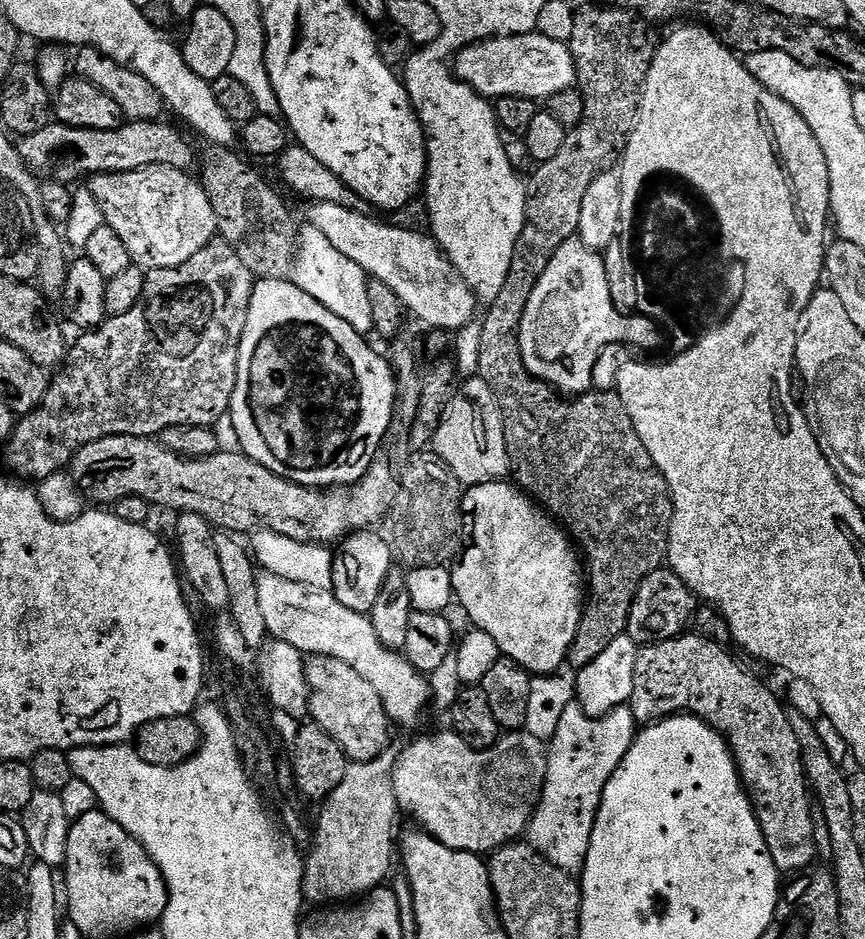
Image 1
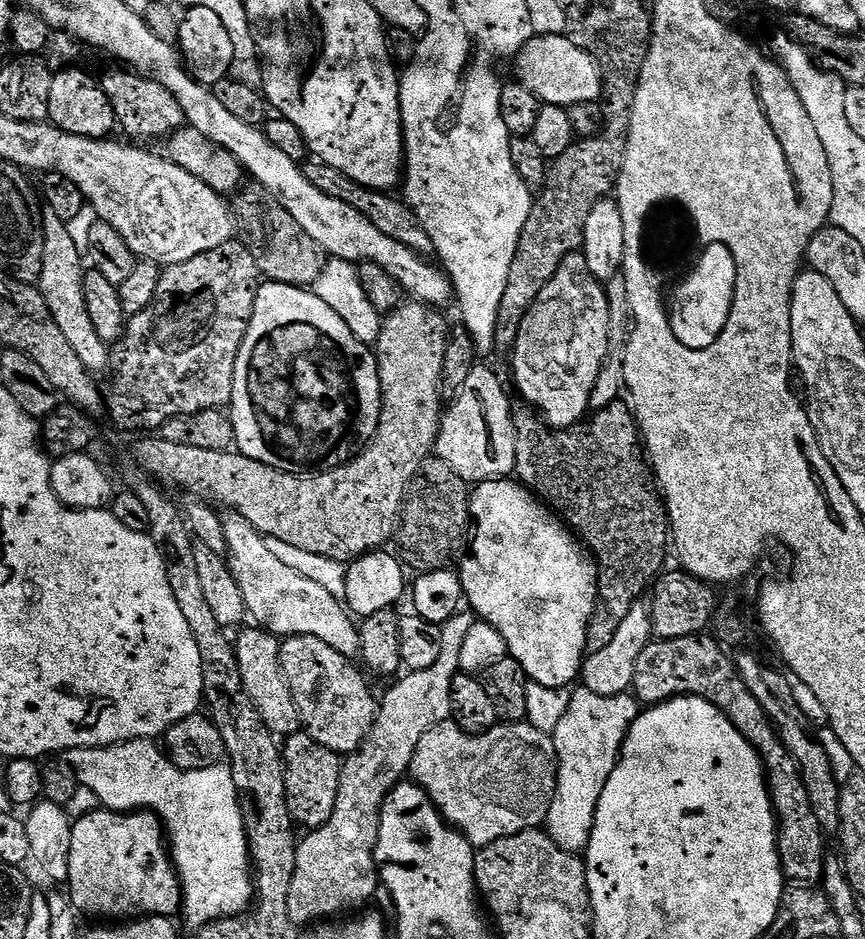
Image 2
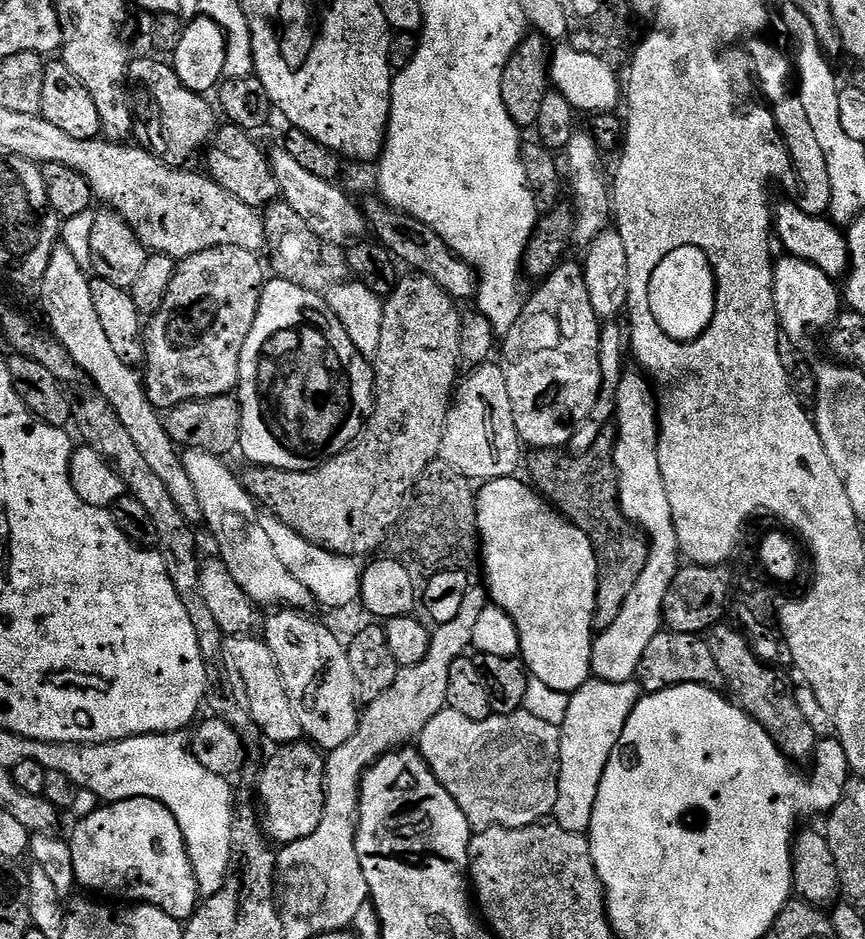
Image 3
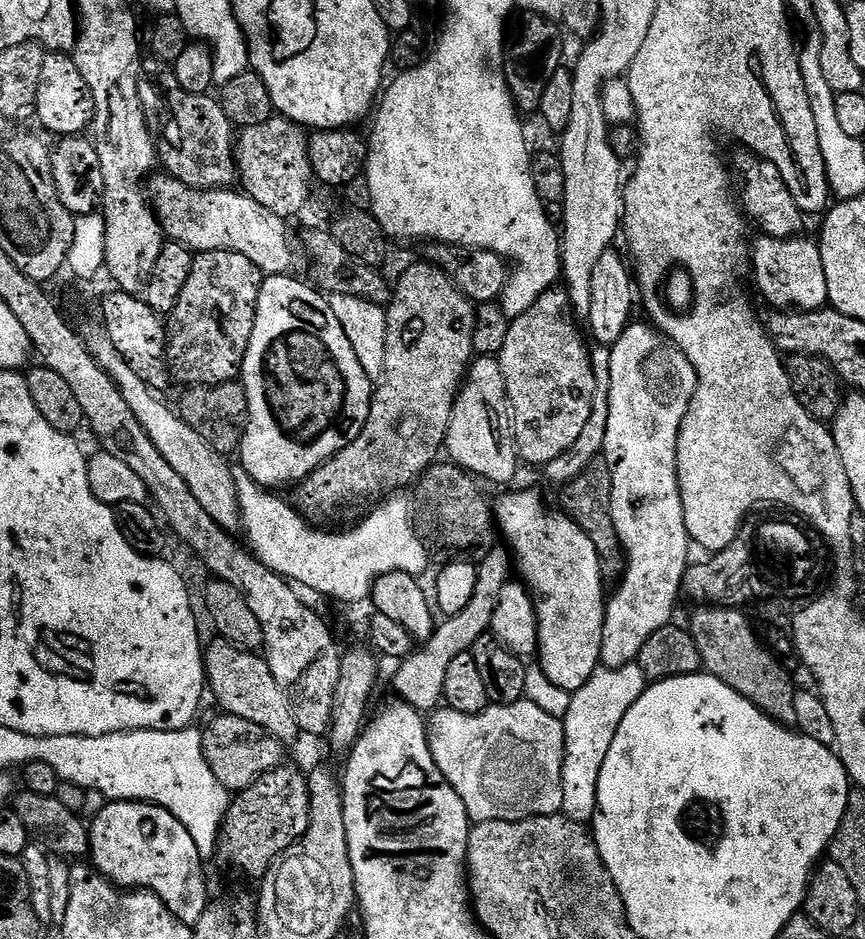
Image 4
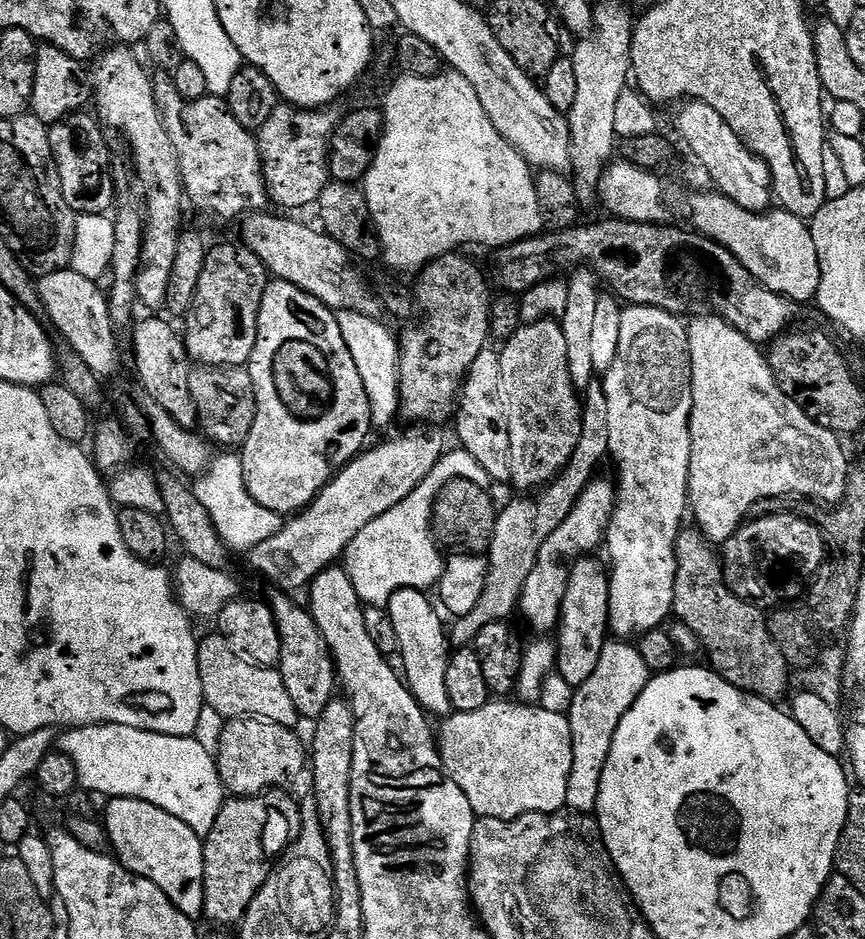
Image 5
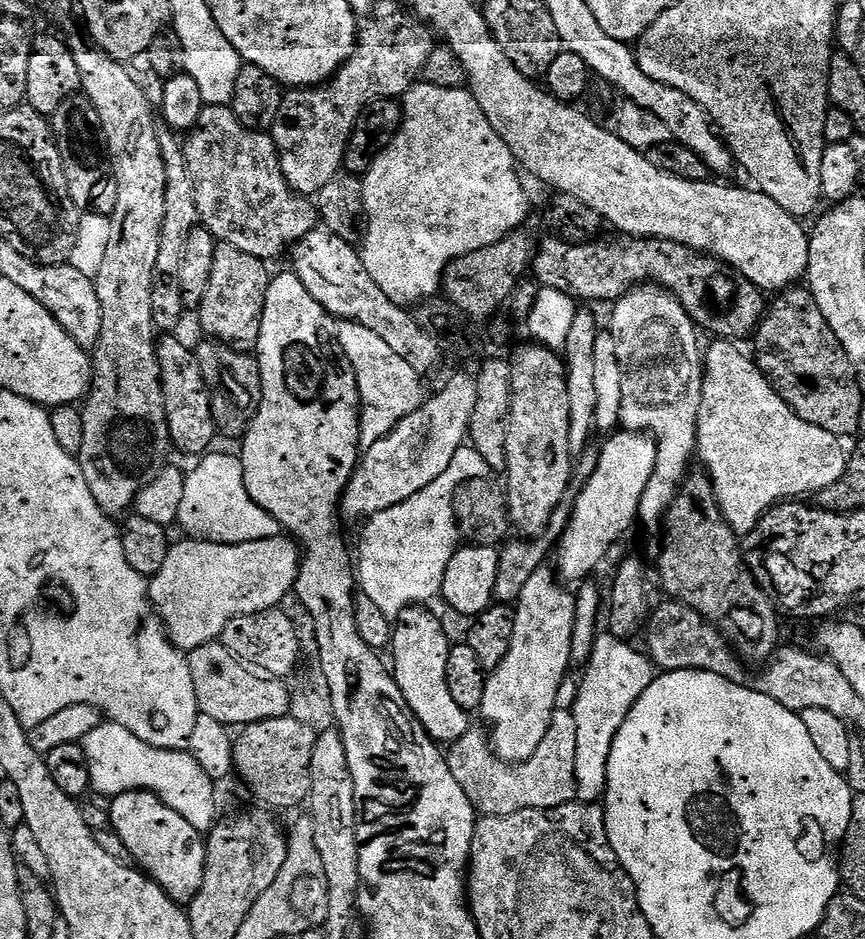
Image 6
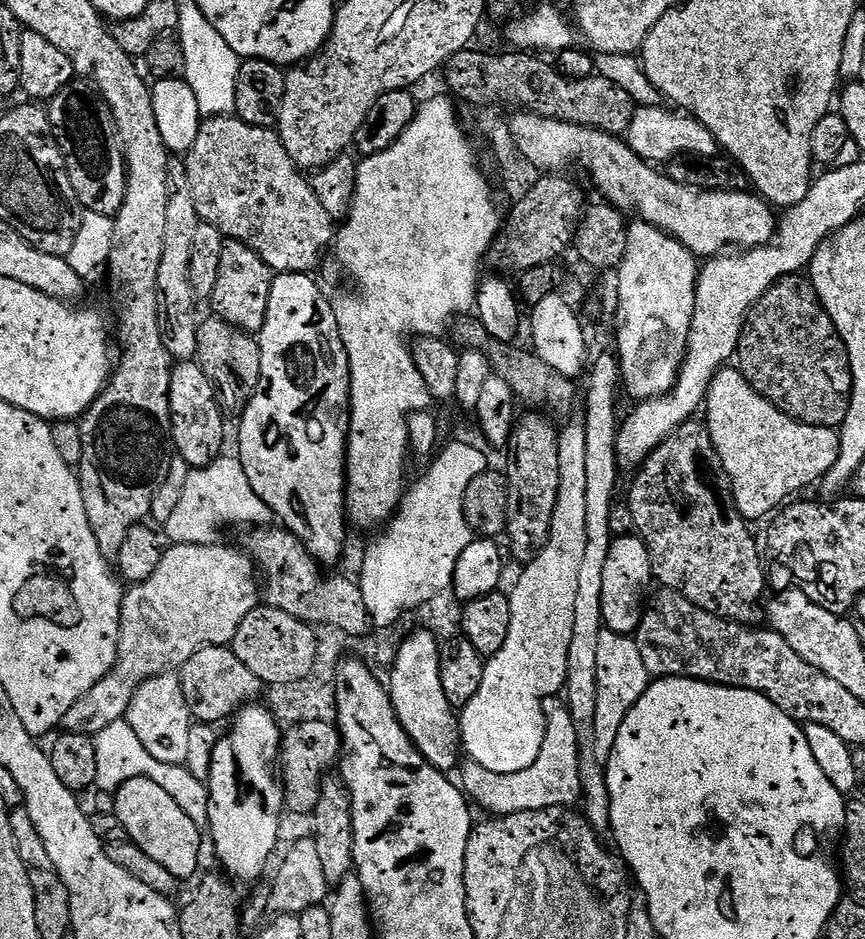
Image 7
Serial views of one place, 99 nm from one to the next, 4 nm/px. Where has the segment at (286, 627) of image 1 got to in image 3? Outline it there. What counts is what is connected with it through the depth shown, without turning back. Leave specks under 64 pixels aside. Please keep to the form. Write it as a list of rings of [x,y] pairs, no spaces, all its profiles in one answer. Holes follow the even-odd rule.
[[[197,448],[187,449],[182,459],[186,474],[190,476],[190,482],[194,484],[194,491],[198,494],[198,506],[202,506],[203,523],[208,524],[208,532],[212,535],[217,550],[220,551],[217,552],[218,559],[224,563],[226,570],[230,570],[230,574],[234,574],[234,582],[242,586],[245,594],[252,599],[253,605],[276,604],[272,606],[283,606],[288,610],[308,610],[308,607],[313,607],[314,597],[310,594],[310,590],[305,584],[298,582],[298,578],[294,578],[294,574],[290,574],[286,566],[282,566],[278,554],[274,554],[274,546],[270,546],[270,538],[266,535],[264,524],[256,521],[258,505],[250,493],[244,489],[243,479],[237,473],[235,476],[224,465],[227,463],[221,457],[211,456],[209,452],[203,452]]]

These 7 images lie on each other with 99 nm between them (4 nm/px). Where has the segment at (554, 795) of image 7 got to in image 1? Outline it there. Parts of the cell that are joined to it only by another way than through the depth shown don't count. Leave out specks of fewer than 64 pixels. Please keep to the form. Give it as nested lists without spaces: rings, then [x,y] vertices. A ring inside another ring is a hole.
[[[445,730],[437,736],[424,736],[404,749],[399,749],[392,781],[399,811],[409,812],[420,823],[417,825],[429,836],[442,842],[442,846],[463,852],[491,854],[509,842],[519,841],[525,835],[528,821],[540,803],[547,769],[548,744],[534,738],[534,734],[526,730],[509,731],[486,750],[466,746],[466,742],[462,742],[456,732]]]

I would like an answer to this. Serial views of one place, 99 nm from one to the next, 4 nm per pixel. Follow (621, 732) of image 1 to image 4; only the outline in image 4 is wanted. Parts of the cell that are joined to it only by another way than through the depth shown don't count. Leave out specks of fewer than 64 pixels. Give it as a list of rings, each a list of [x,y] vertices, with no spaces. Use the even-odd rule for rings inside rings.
[[[633,662],[621,668],[597,667],[586,686],[572,693],[570,710],[564,721],[564,765],[562,766],[562,812],[574,822],[588,824],[596,818],[598,806],[598,778],[602,774],[602,762],[614,743],[614,734],[622,726],[622,718],[642,698],[649,681],[639,663]]]

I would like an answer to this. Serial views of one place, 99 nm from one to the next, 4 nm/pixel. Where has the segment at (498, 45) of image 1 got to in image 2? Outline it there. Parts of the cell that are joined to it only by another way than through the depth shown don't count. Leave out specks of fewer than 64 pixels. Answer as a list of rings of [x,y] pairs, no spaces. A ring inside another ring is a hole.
[[[533,35],[532,41],[514,58],[515,64],[515,79],[518,83],[526,86],[526,90],[530,90],[546,104],[557,104],[569,109],[578,102],[599,101],[604,91],[604,80],[596,60],[585,48],[574,46],[567,35]]]

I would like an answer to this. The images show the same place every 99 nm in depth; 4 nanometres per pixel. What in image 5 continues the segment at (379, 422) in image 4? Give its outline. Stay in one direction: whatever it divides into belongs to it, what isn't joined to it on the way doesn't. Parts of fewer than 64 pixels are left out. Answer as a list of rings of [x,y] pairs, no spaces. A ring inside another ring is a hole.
[[[448,252],[424,265],[418,273],[420,281],[414,284],[416,303],[425,316],[398,336],[401,421],[440,422],[436,420],[448,411],[449,415],[474,358],[485,351],[484,343],[490,340],[493,297],[488,294],[489,277],[480,273],[474,261],[460,255],[464,254]]]

